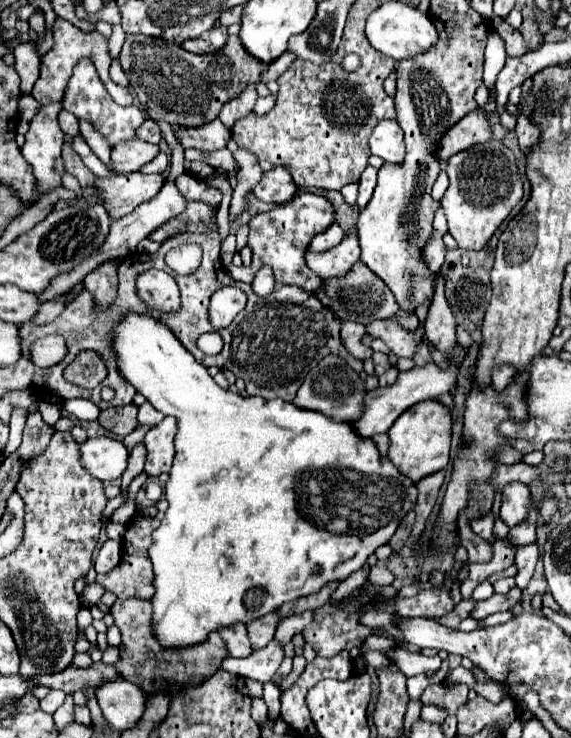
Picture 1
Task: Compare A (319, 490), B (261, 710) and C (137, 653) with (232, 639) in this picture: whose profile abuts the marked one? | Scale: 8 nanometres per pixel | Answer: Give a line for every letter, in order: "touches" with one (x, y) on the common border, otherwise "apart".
A: touches (233, 625)
B: apart
C: touches (224, 642)

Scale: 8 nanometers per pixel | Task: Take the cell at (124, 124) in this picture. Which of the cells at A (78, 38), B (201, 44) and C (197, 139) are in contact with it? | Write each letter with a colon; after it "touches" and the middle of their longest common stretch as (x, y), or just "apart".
A: touches (99, 77)
B: apart
C: apart

